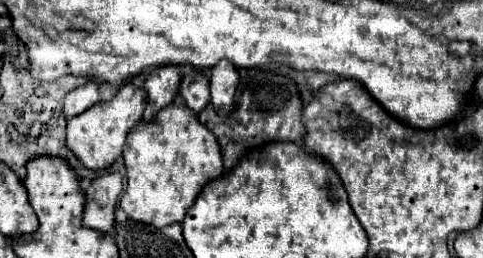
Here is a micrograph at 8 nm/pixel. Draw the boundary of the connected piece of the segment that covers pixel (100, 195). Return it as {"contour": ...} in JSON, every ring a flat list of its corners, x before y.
{"contour":[[119,171,105,173,91,181,91,185,85,191,87,205,83,213,85,227,93,227,97,231,109,231,115,223,113,211,117,205,117,199,123,189,123,177]]}

